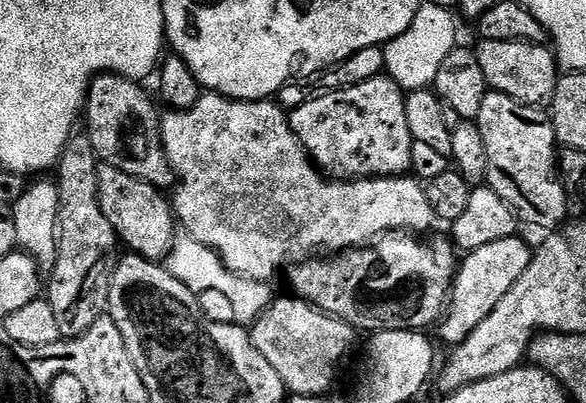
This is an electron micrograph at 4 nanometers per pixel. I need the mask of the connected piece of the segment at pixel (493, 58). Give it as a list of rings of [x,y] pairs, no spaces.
[[[482,39],[479,44],[474,56],[476,61],[480,61],[480,69],[489,90],[499,91],[533,107],[542,107],[553,100],[560,78],[560,68],[557,54],[546,43]]]

